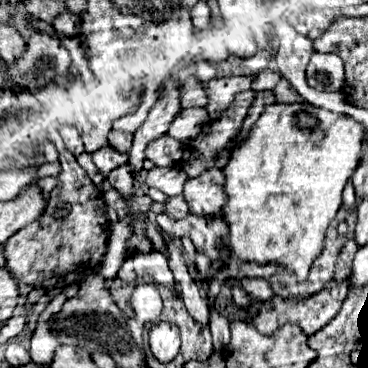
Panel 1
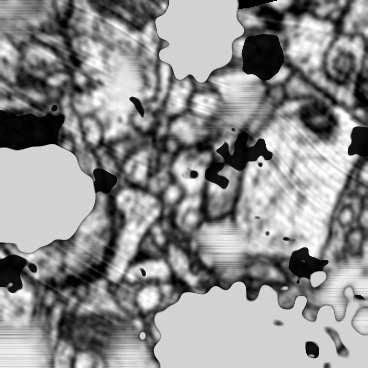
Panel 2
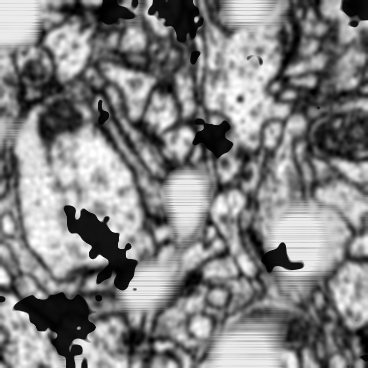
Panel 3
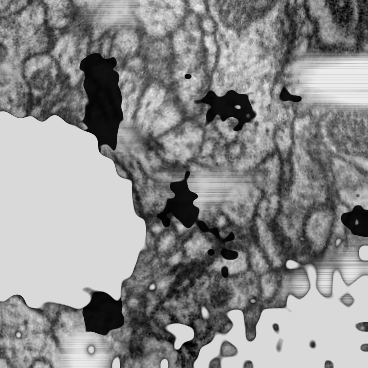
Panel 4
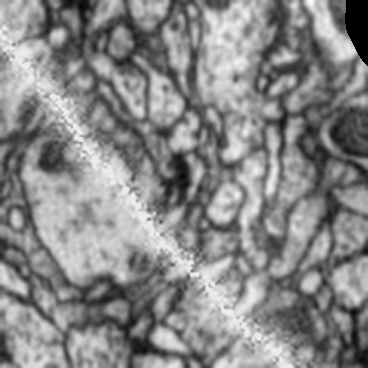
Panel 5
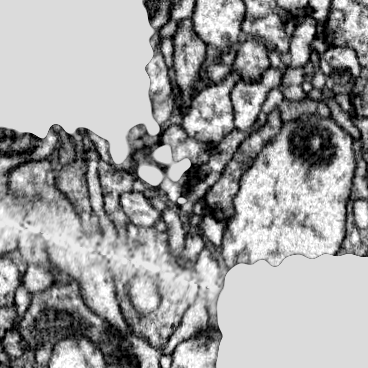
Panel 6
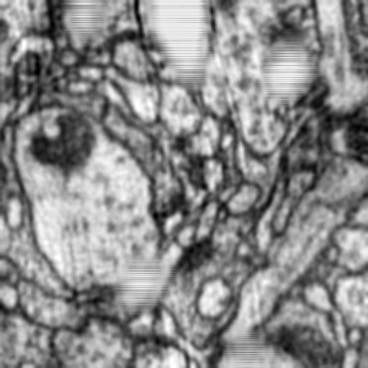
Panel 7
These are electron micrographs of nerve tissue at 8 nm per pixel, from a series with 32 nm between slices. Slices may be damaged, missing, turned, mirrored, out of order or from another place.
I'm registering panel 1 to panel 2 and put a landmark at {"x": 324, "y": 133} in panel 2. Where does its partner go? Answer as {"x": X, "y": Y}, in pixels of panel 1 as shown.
{"x": 312, "y": 134}

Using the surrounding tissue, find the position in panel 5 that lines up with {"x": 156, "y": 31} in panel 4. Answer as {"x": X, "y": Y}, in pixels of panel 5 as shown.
{"x": 146, "y": 24}

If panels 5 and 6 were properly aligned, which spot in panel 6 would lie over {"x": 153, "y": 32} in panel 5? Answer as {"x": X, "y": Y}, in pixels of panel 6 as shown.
{"x": 216, "y": 48}

